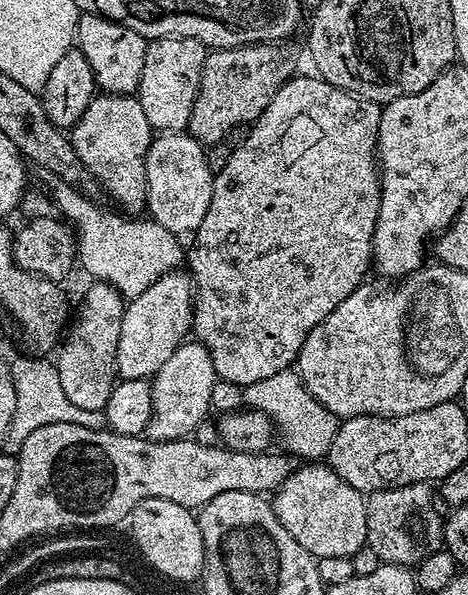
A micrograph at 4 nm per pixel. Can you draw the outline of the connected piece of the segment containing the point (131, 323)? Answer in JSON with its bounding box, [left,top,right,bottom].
[116,271,193,379]

